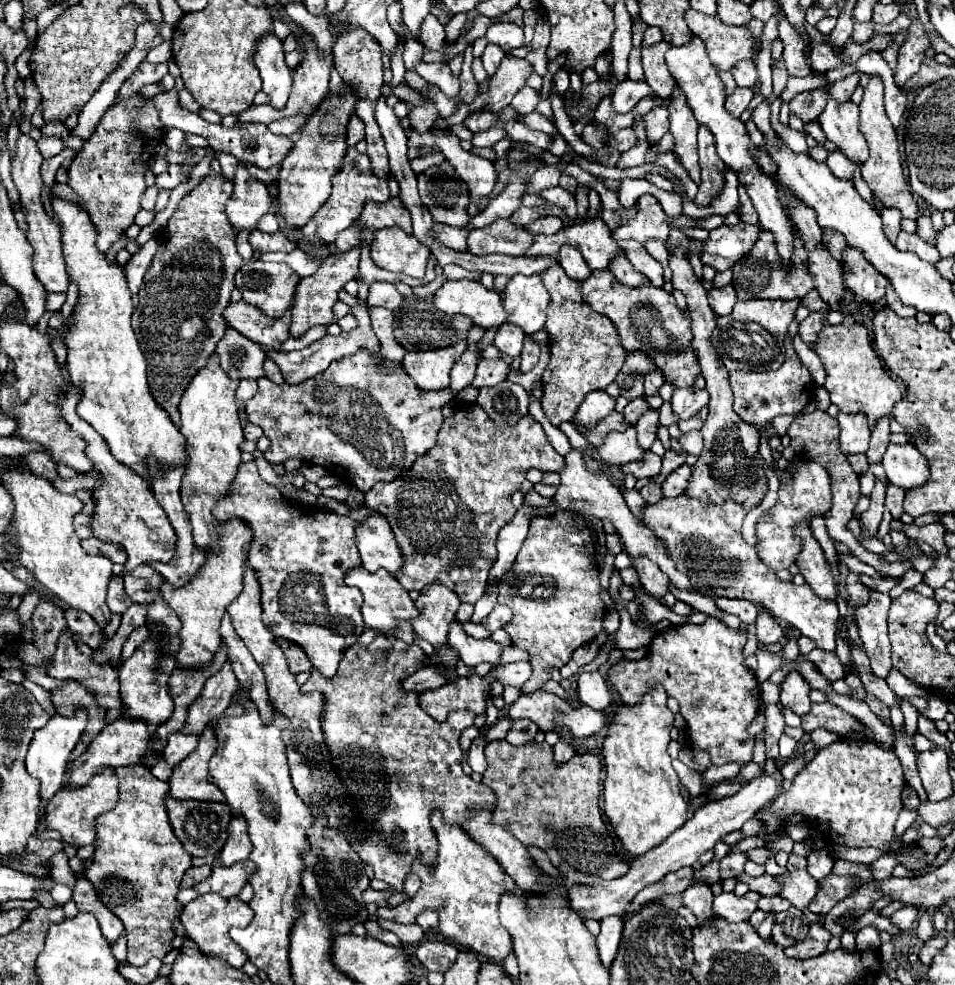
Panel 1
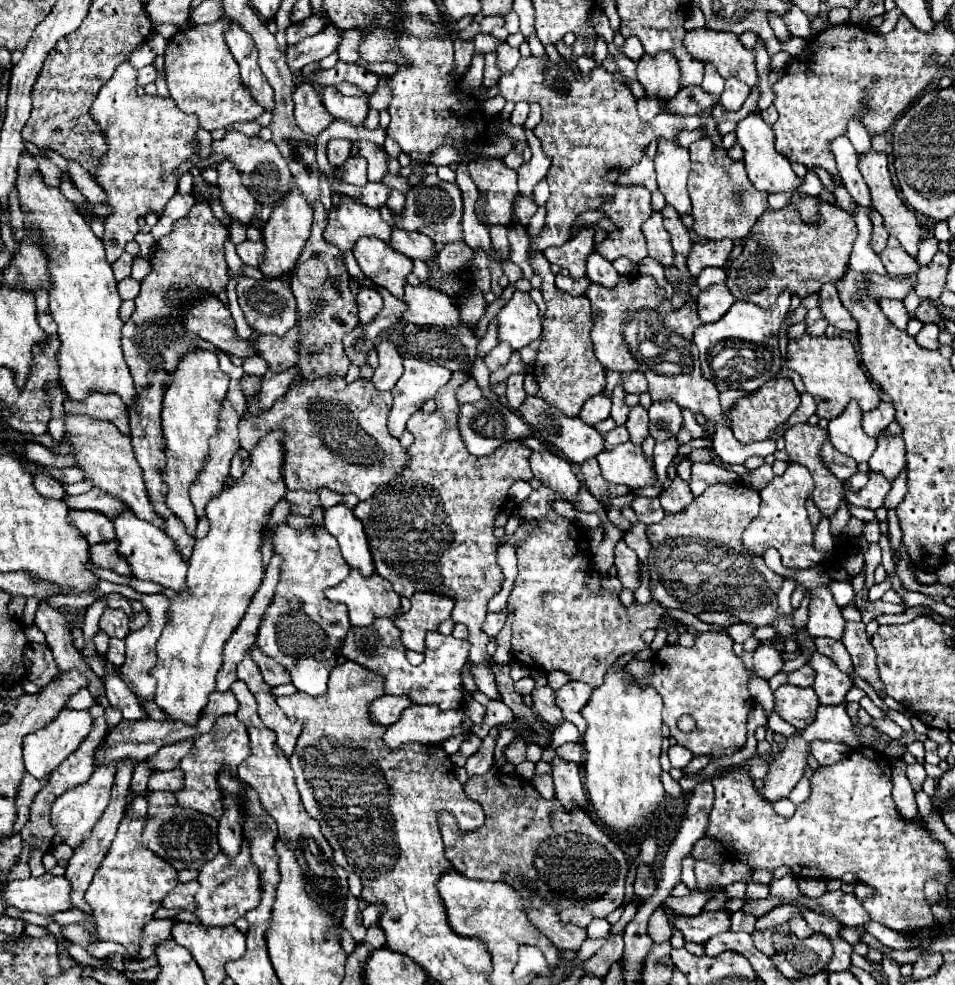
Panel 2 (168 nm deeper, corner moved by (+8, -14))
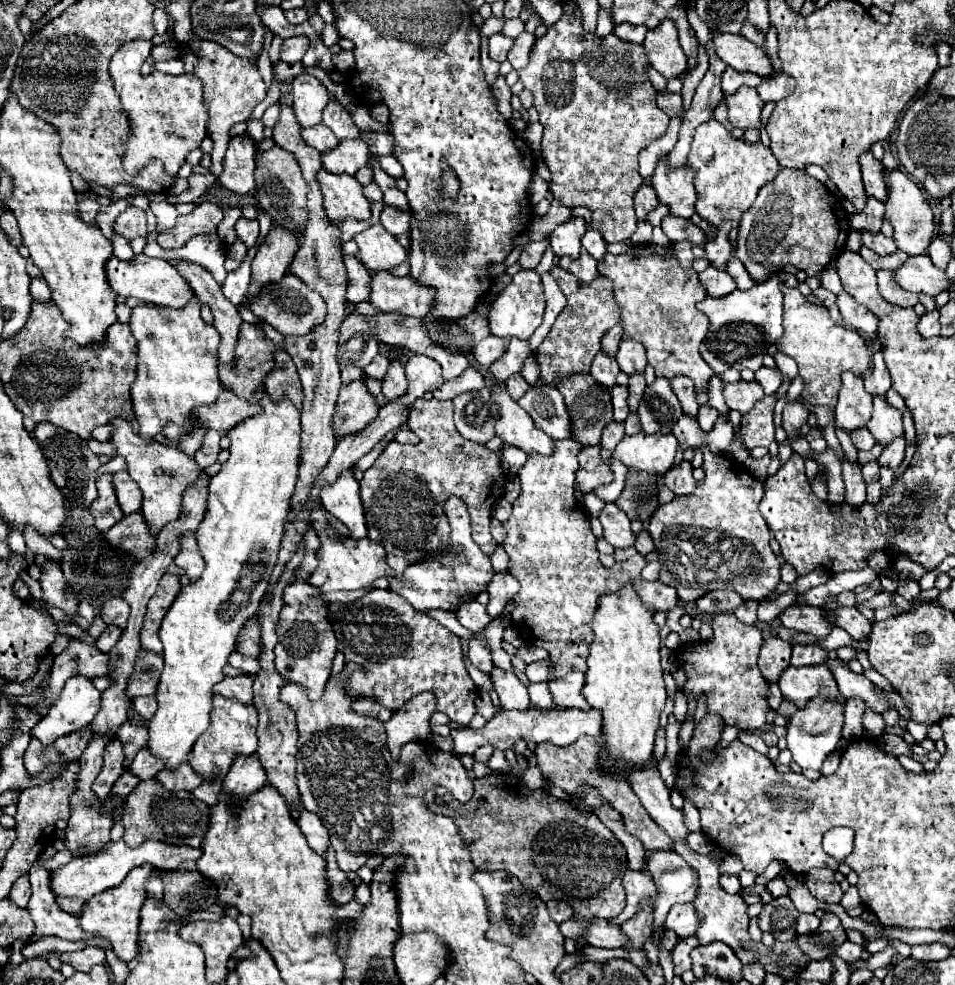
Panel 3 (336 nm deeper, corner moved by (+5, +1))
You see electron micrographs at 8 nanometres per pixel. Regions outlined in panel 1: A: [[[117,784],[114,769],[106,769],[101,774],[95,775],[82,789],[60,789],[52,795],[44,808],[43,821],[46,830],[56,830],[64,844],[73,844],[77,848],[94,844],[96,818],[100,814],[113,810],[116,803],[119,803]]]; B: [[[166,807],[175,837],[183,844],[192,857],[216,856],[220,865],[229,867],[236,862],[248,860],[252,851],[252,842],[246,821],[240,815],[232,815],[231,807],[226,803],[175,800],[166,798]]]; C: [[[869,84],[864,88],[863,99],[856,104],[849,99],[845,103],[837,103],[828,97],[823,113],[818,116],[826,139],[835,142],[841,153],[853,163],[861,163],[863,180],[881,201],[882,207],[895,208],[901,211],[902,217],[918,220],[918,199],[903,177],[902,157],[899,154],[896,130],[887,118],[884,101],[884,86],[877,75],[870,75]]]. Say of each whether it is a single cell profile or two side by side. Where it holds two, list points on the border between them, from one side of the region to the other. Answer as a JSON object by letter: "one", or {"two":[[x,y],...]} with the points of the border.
{"A":"one","B":{"two":[[232,815],[227,824],[227,837],[217,857]]},"C":{"two":[[859,104],[858,129],[862,133],[869,152],[868,158],[861,163]]}}

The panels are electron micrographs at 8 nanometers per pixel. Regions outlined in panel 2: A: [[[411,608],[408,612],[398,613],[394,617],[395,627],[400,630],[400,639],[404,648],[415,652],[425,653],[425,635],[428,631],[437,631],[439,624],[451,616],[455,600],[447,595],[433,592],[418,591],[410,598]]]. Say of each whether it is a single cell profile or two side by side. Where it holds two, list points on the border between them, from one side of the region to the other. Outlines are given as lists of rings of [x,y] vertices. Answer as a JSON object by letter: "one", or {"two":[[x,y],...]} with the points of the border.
{"A":"one"}

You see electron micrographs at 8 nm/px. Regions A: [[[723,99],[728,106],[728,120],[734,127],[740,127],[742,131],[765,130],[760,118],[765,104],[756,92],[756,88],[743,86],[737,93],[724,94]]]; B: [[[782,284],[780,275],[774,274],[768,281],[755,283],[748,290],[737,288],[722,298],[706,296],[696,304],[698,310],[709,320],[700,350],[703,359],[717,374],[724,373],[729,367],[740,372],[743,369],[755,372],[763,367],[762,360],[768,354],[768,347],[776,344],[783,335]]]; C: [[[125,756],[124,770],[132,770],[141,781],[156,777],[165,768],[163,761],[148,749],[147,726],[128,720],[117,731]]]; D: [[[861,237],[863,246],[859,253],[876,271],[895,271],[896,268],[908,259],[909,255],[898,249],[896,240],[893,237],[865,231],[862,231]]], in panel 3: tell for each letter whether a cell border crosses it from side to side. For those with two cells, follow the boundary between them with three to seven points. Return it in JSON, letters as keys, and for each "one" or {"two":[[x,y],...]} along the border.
{"A":"one","B":"one","C":{"two":[[146,746],[144,745],[135,754],[129,769]]},"D":{"two":[[863,245],[879,254],[889,254],[898,250]]}}

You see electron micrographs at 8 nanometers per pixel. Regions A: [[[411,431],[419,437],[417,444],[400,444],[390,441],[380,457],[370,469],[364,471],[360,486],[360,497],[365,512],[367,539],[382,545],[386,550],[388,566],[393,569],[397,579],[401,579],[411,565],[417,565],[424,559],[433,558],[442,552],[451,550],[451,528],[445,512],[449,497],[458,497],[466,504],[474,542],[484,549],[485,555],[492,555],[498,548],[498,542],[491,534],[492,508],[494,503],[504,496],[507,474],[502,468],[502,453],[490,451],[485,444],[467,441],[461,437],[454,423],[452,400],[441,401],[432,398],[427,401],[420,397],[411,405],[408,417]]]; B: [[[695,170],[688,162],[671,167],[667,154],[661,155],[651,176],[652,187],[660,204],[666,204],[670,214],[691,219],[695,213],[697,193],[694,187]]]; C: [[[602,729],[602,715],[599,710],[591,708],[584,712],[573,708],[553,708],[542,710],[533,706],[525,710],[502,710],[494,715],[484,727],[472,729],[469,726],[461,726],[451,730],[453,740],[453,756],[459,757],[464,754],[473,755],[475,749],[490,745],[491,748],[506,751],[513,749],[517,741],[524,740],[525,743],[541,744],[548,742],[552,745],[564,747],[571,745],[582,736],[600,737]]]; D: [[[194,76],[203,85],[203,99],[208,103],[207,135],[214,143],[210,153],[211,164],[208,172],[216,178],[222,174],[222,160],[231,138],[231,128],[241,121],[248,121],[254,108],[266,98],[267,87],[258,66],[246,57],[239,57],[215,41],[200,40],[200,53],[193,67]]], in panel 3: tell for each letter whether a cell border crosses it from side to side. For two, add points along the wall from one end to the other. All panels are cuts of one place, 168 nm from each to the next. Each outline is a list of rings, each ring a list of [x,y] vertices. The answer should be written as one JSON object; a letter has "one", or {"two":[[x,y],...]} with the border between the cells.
{"A":"one","B":"one","C":"one","D":"one"}

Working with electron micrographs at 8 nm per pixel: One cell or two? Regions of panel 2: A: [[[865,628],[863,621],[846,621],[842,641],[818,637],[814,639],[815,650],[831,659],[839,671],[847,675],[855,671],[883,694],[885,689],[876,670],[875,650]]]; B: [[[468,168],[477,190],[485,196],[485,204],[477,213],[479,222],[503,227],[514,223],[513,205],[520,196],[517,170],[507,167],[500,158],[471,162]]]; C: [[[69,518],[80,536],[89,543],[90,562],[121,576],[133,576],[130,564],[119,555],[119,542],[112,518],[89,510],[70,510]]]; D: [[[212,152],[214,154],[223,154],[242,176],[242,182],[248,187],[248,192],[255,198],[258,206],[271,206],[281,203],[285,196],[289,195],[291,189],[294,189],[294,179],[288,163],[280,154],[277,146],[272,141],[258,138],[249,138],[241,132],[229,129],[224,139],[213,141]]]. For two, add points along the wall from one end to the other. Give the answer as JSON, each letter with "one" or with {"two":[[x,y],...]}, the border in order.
{"A":{"two":[[842,641],[850,656],[854,670]]},"B":"one","C":{"two":[[116,539],[102,542],[89,545]]},"D":"one"}

